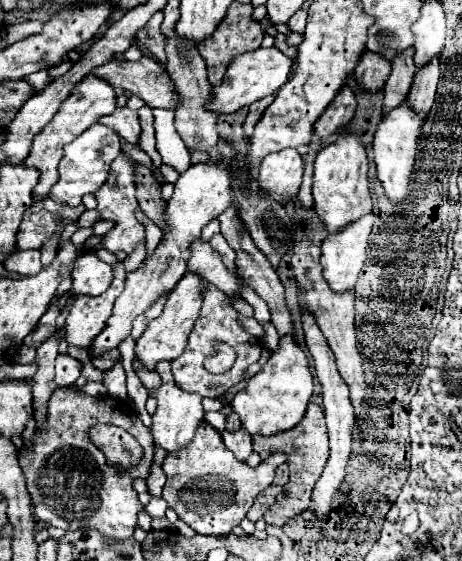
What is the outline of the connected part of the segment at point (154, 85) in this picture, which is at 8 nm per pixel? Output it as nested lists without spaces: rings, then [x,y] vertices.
[[[119,56],[101,64],[93,70],[95,76],[109,80],[113,86],[121,86],[129,90],[133,96],[139,96],[151,108],[175,110],[179,104],[179,96],[165,68],[149,58],[141,58],[139,62],[127,62]]]

